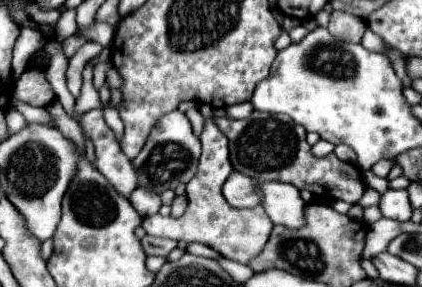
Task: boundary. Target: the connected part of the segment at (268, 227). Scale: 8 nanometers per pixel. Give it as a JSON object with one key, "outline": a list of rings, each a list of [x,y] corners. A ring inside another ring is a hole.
{"outline":[[[201,105],[199,107],[201,115],[205,117],[205,129],[201,133],[201,145],[203,145],[203,155],[200,156],[197,166],[197,175],[187,183],[187,199],[189,199],[189,209],[179,217],[161,217],[151,215],[147,219],[143,219],[143,229],[147,231],[147,235],[153,237],[167,237],[167,239],[175,239],[175,241],[199,241],[205,243],[209,247],[213,247],[217,253],[221,253],[223,257],[249,265],[251,259],[255,259],[255,255],[259,255],[259,251],[263,251],[271,231],[273,231],[273,223],[267,217],[267,213],[263,211],[263,207],[255,207],[253,211],[241,211],[231,207],[225,197],[221,195],[221,188],[227,177],[233,171],[229,159],[229,140],[215,125],[213,121],[213,109],[209,105]]]}

